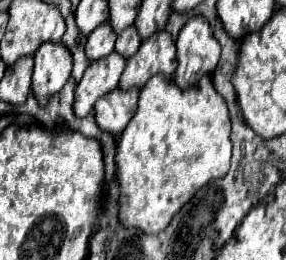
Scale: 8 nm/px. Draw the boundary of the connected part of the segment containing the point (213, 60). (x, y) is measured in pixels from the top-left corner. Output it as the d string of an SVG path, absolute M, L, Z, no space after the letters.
M203 17L189 19L177 37L177 63L179 65L177 65L173 83L181 89L189 87L189 83L185 81L185 69L187 69L189 55L197 53L203 57L203 67L201 67L199 75L205 75L215 69L215 65L219 61L219 51L221 51L221 47L217 45L217 39L213 37L209 23Z

